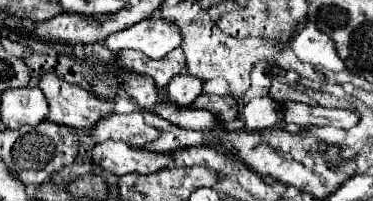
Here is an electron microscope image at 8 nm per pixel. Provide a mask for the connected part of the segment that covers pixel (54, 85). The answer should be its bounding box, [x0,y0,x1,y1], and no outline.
[39,73,113,129]

